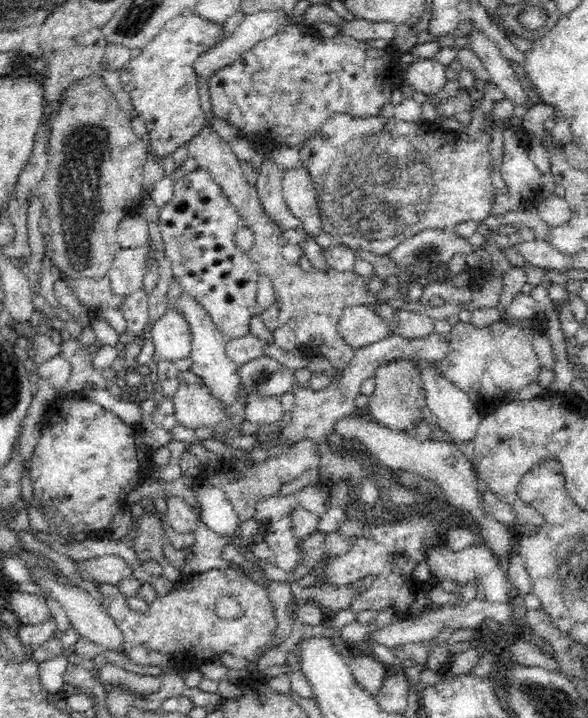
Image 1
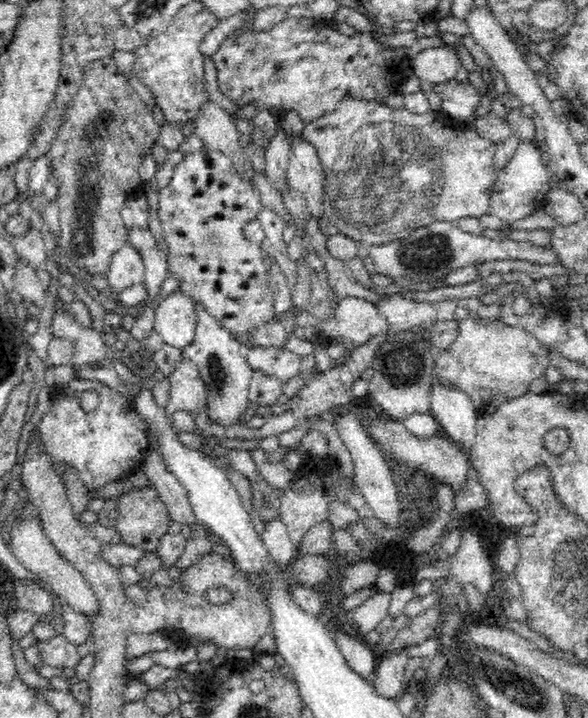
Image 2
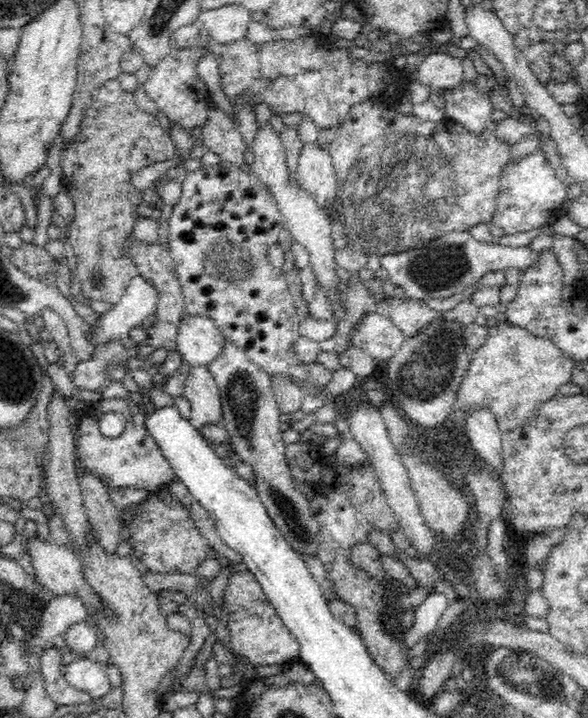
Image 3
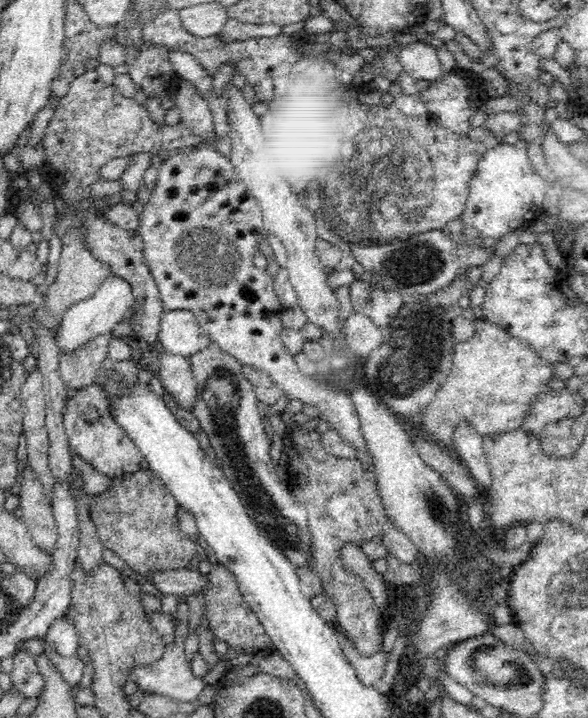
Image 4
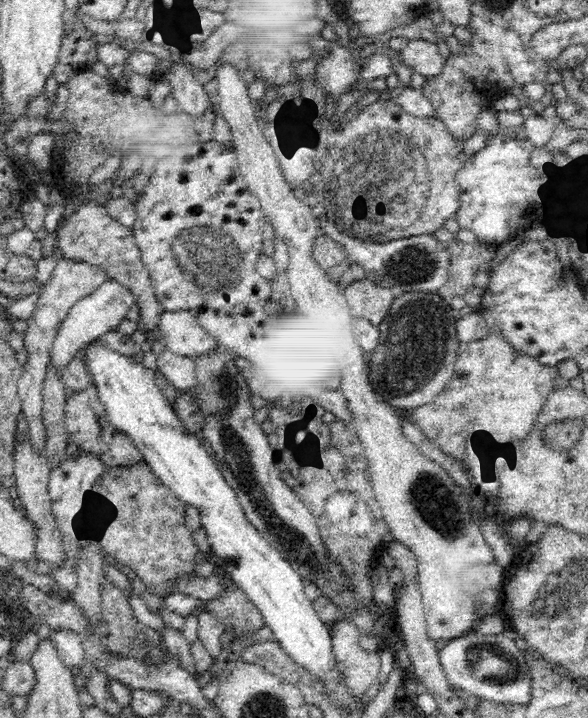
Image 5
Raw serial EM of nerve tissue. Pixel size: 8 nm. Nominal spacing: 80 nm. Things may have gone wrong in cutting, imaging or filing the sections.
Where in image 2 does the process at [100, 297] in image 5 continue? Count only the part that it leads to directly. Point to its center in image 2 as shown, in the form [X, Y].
[127, 267]

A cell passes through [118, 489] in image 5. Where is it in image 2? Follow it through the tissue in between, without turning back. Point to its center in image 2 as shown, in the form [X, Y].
[144, 518]

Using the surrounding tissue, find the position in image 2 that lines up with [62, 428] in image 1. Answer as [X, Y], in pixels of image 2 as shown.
[61, 409]

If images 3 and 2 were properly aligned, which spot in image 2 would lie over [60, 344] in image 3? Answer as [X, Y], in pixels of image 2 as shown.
[40, 316]

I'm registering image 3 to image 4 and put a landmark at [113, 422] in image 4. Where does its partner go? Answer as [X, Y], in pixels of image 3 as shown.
[135, 429]

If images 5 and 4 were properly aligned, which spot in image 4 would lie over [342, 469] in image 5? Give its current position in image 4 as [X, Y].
[342, 469]

